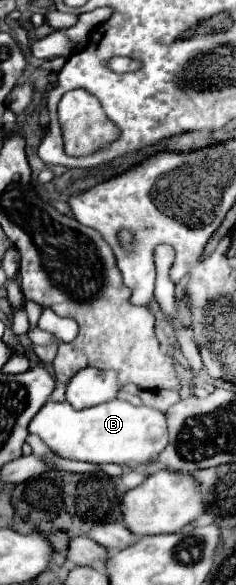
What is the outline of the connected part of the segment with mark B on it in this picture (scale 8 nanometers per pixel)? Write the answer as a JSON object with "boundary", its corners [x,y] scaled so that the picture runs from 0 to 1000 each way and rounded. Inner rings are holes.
{"boundary":[[[199,685],[182,699],[131,716],[123,740],[174,747],[174,754],[242,778],[318,788],[377,791],[496,791],[496,795],[614,795],[648,791],[665,778],[708,764],[716,740],[699,709],[614,692],[555,692],[538,685],[453,685],[377,699],[309,699],[284,685]]]}

